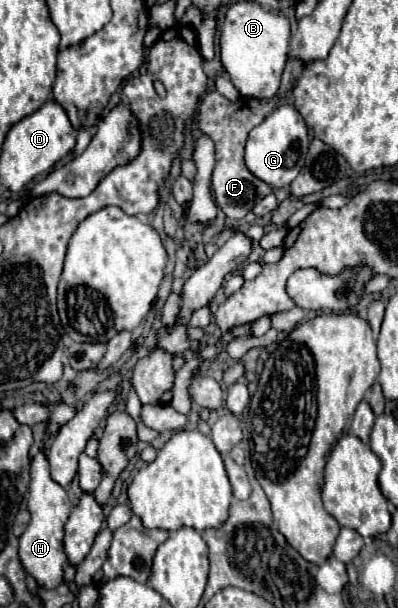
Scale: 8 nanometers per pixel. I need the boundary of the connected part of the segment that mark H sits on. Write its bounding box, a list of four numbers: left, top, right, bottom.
[20,449,72,589]

